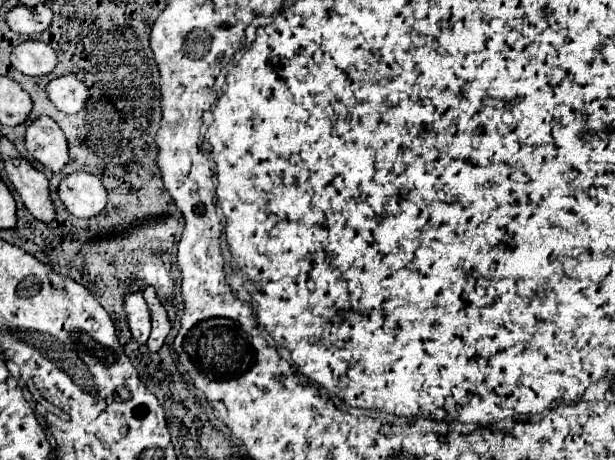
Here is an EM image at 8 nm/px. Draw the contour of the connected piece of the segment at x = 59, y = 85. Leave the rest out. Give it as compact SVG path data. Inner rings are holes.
M74 75L52 79L46 85L46 93L48 93L48 99L54 103L54 107L68 115L82 111L84 101L88 99L86 85Z

